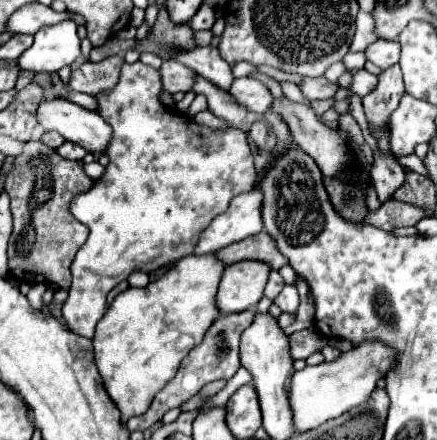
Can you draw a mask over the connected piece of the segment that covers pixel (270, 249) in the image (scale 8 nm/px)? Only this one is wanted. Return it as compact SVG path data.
M260 232L252 238L220 248L218 252L214 252L214 256L220 258L220 262L224 264L236 264L242 260L258 260L258 262L266 262L272 270L278 270L280 266L288 264L288 260L280 254L280 250L276 250L276 242L272 242L272 238L268 238L266 232Z

